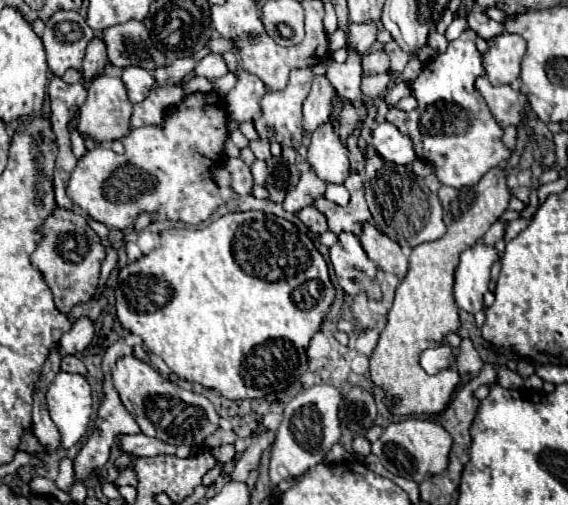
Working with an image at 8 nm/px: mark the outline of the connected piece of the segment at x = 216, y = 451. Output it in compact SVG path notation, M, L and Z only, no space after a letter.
M227 444L227 446L219 446L219 448L209 448L209 446L205 446L205 448L207 448L207 452L209 452L217 462L221 462L221 464L231 462L233 456L235 456L235 448L233 448L231 444Z

